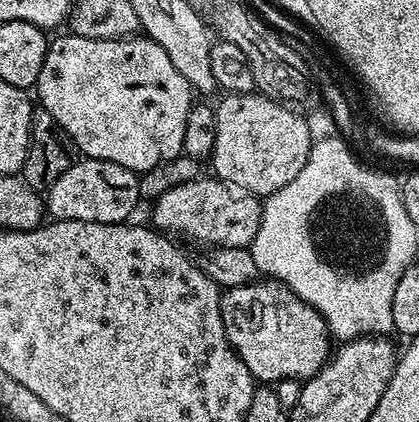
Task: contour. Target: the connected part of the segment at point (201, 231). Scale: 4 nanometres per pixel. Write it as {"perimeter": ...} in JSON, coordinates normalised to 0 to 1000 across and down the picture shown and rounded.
{"perimeter":[[[475,419],[439,438],[420,438],[420,448],[401,448],[401,457],[365,474],[365,536],[389,552],[437,557],[463,576],[492,576],[482,581],[494,588],[594,585],[625,521],[618,464],[573,457],[566,443],[518,419],[499,422]]]}

